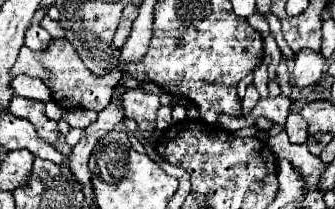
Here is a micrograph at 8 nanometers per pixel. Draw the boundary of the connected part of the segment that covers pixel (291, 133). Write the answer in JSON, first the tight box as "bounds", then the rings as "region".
{"bounds":[284,114,308,144],"region":[[[288,114],[288,120],[286,120],[286,126],[284,126],[290,142],[294,144],[300,144],[300,142],[306,142],[308,138],[308,132],[306,132],[306,122],[302,120],[300,114]]]}

